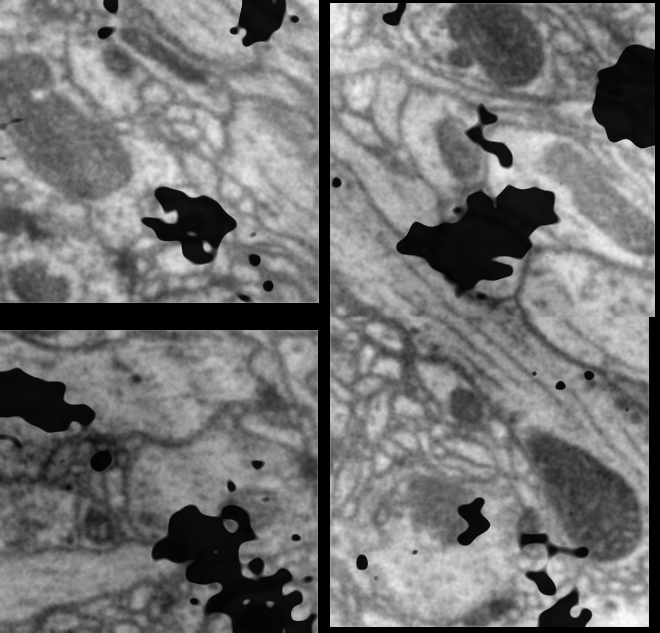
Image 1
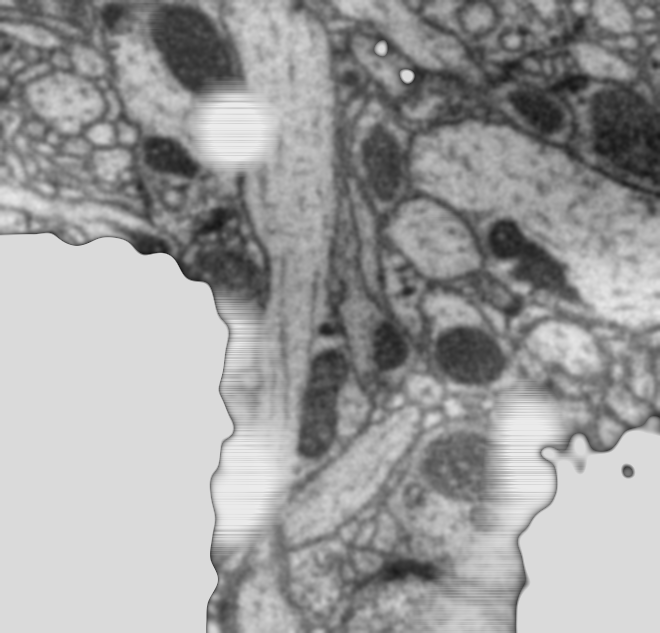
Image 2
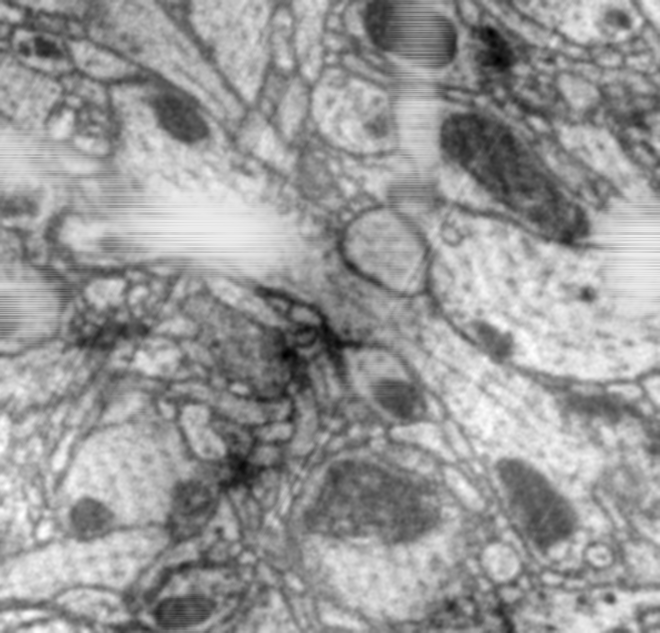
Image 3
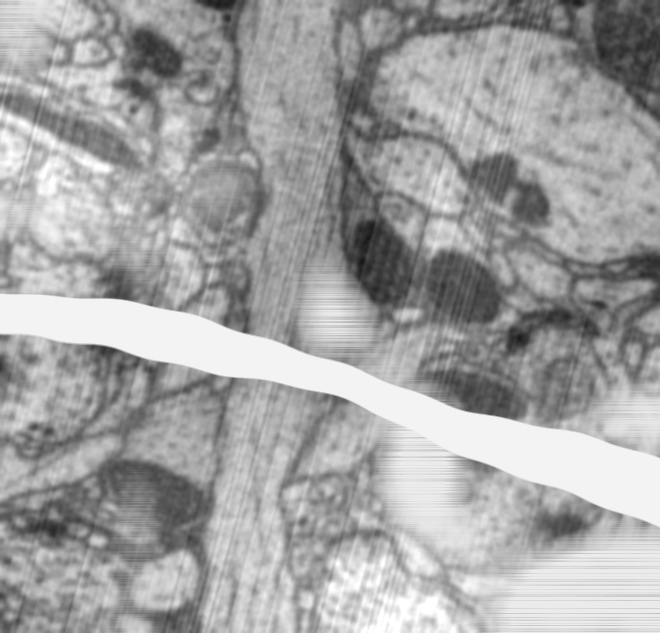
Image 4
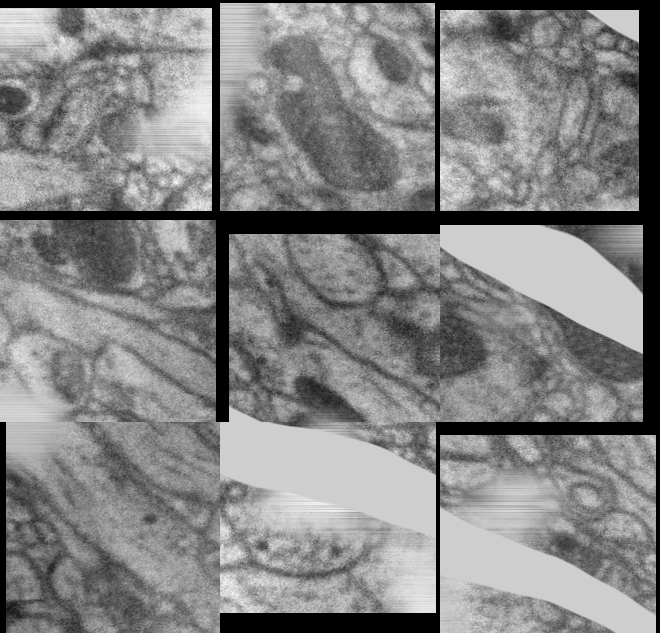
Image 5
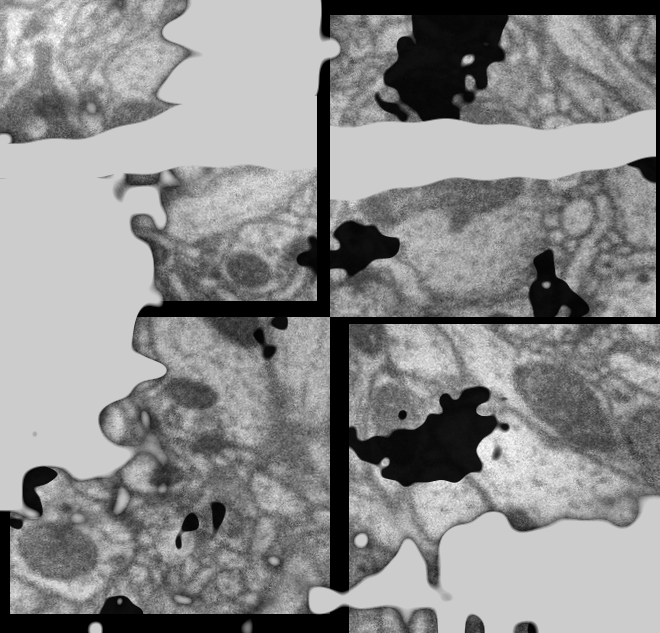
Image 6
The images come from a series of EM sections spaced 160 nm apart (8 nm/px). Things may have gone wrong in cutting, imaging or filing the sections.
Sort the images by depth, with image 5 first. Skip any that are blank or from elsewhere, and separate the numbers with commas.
5, 1, 3, 6, 2, 4

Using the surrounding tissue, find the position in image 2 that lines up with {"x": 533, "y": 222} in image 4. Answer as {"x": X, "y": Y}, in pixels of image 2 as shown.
{"x": 534, "y": 275}

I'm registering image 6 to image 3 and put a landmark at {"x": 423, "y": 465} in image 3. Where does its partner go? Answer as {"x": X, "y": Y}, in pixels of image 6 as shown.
{"x": 492, "y": 91}

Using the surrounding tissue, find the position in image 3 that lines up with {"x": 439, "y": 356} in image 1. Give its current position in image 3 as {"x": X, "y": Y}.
{"x": 378, "y": 362}

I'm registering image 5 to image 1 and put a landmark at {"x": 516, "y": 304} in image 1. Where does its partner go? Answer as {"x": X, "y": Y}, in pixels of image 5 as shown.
{"x": 341, "y": 312}

